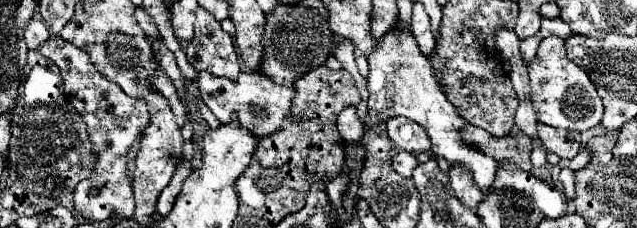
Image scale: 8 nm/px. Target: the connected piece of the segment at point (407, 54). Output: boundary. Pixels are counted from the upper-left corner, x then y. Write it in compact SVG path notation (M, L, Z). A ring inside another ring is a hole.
M393 29L393 33L387 33L381 39L381 49L377 49L373 57L369 57L367 87L369 87L367 105L371 111L369 115L373 125L387 121L389 117L395 117L395 115L405 115L417 121L429 133L433 143L431 151L437 157L443 157L451 165L465 165L471 171L473 181L483 195L489 195L491 191L495 191L493 183L501 163L463 139L463 131L469 123L457 113L455 105L447 99L445 89L441 81L437 79L431 61L417 49L417 41L413 41L411 33L399 35Z

